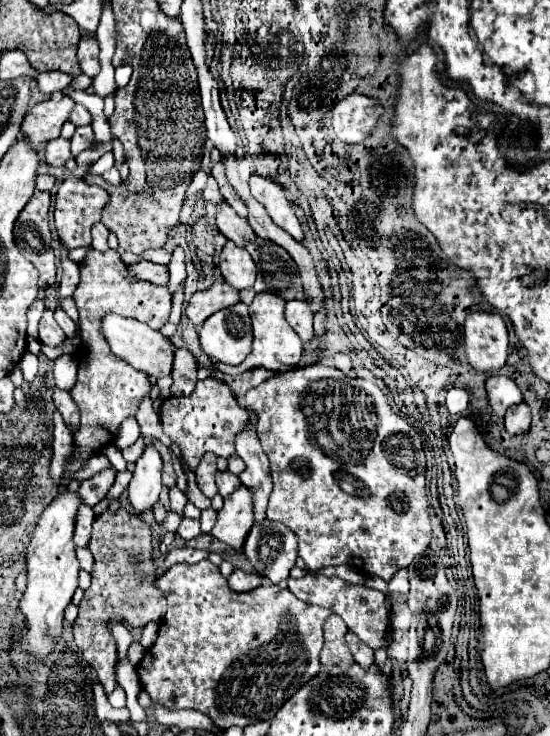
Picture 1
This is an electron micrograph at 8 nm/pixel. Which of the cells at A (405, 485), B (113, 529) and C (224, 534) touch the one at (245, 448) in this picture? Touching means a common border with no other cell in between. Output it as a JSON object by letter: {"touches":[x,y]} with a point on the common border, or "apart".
{"A":{"touches":[268,461]},"B":"apart","C":{"touches":[251,501]}}

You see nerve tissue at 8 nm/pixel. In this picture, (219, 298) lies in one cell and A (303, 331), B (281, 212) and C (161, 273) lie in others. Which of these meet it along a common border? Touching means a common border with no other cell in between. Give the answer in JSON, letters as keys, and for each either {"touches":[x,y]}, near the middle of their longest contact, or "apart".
{"A":"apart","B":"apart","C":"apart"}

